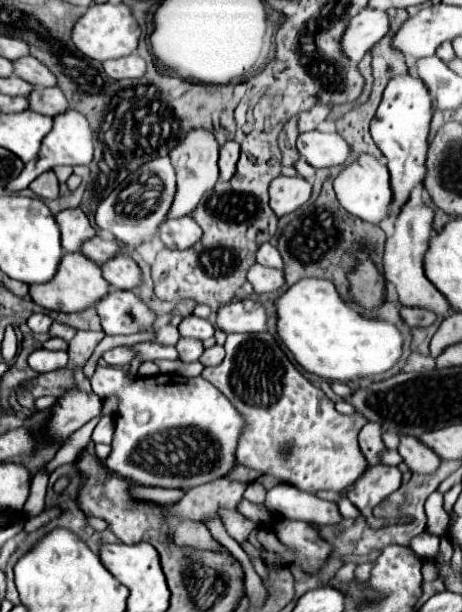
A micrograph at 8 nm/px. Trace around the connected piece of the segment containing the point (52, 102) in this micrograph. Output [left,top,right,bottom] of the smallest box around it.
[28,86,70,118]

